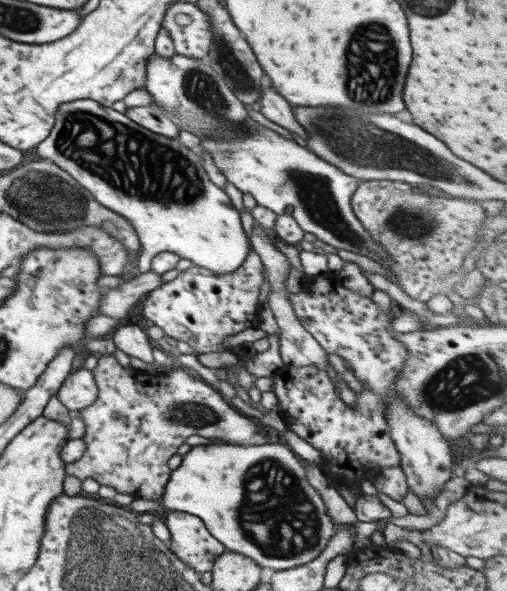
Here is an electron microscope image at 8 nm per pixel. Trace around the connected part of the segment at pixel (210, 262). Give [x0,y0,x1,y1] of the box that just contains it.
[35,99,249,276]

